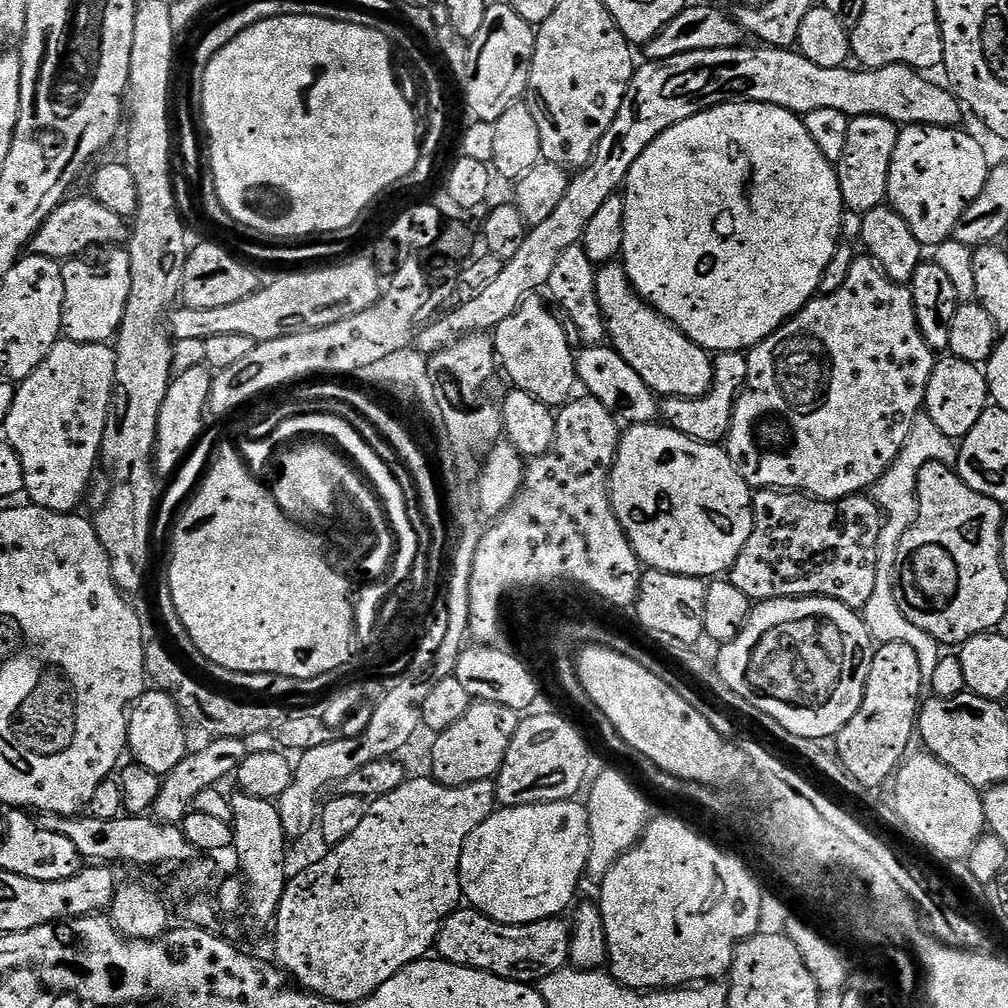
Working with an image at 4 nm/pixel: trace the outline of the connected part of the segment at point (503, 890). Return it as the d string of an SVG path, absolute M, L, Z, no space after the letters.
M575 799L527 804L513 808L497 807L470 838L464 840L460 859L460 891L463 899L477 912L483 912L499 924L533 924L559 917L573 907L576 887L588 868L594 845L590 838L588 810Z

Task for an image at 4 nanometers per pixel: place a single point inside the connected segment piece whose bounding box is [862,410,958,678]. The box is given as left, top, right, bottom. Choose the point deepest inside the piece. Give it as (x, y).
(895, 494)

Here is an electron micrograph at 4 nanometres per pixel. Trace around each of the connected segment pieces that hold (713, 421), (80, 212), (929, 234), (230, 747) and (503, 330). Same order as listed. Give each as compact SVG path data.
M721 352L715 357L712 366L712 388L697 400L683 400L670 396L659 401L659 419L667 427L678 430L703 444L720 444L727 437L734 414L736 400L744 389L748 357L744 352Z
M91 194L74 196L65 198L48 215L46 222L42 222L38 234L34 234L30 245L31 255L67 262L73 258L83 257L91 248L109 247L108 249L111 249L113 246L123 245L127 241L130 228L125 217L114 214L114 210L102 206L102 202L98 202Z
M909 124L899 129L900 137L890 162L887 203L906 218L906 226L914 230L914 238L918 238L921 246L935 246L949 239L964 211L982 194L982 186L986 186L990 171L988 156L970 133L960 131L959 127L935 128L929 124Z
M222 736L212 738L212 741L205 748L200 748L197 752L189 751L184 760L178 762L178 766L174 766L172 772L163 777L160 793L156 799L156 805L152 808L151 815L161 825L179 825L195 805L200 792L217 787L223 776L231 777L237 766L248 757L250 748L249 745L244 744L247 743L241 737Z
M540 294L527 296L518 310L494 330L494 351L499 367L508 368L521 391L549 406L569 403L574 396L572 391L578 388L574 347L568 341L567 331L569 329L562 323L561 317Z

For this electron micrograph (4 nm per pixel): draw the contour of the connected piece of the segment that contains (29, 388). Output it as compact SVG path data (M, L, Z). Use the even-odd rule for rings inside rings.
M67 338L57 340L56 345L50 350L50 354L46 354L46 358L34 370L34 374L30 374L24 380L19 381L16 388L16 397L10 406L10 414L2 421L4 428L3 439L16 451L18 458L22 458L22 474L24 475L24 492L27 499L46 510L54 510L55 512L71 512L75 513L76 508L80 504L80 499L88 492L88 483L92 480L92 471L96 468L96 459L101 459L102 449L106 444L106 436L104 440L104 431L108 428L108 411L112 408L112 392L114 396L114 381L116 379L116 349L111 343L107 344L91 344L90 342L74 342Z

